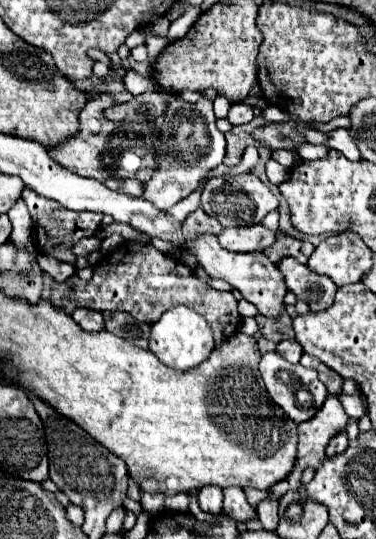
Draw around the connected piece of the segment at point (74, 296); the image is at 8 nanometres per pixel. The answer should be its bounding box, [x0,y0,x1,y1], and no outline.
[51,242,241,346]

